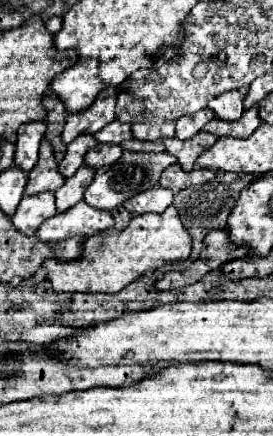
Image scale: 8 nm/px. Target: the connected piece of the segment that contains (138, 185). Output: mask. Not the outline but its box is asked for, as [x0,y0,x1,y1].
[84,152,176,210]

